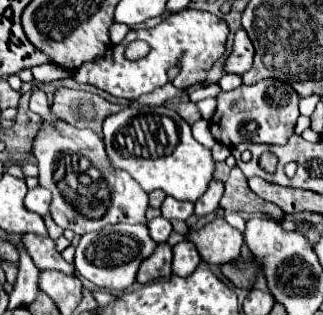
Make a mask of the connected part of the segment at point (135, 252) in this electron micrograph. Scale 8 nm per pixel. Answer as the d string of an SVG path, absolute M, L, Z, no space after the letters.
M113 224L111 228L103 228L99 234L93 232L81 236L75 252L75 270L99 288L127 290L135 282L139 264L151 256L155 246L157 244L151 240L145 224Z

